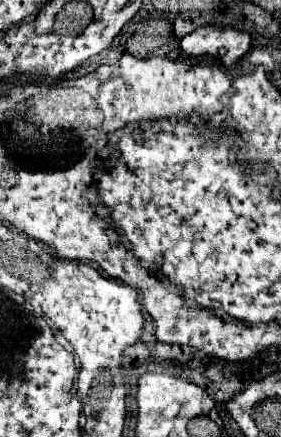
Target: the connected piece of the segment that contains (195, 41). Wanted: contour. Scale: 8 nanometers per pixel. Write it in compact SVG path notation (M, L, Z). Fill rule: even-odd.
M203 27L181 39L179 53L183 59L197 59L209 55L218 58L226 69L230 69L249 51L249 45L251 37L245 31ZM219 49L225 49L227 53L219 57Z

